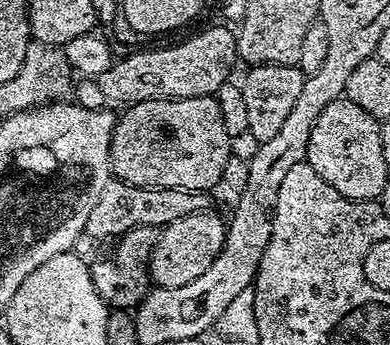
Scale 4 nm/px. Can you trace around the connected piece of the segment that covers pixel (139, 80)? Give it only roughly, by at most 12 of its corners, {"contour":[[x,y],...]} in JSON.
{"contour":[[208,28],[113,59],[98,77],[120,106],[215,96],[236,36]]}

